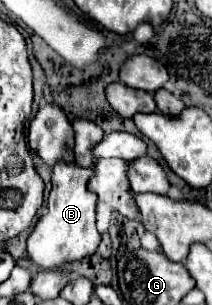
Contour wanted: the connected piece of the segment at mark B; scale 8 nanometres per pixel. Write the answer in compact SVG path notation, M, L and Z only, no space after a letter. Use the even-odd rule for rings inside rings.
M59 160L53 166L53 178L51 178L53 188L47 200L47 214L39 218L27 240L29 258L41 268L61 268L67 262L83 260L85 256L95 254L101 242L101 234L97 232L95 226L97 196L87 190L87 180L93 174L95 174L93 170L81 168L75 162L67 164L65 160Z

